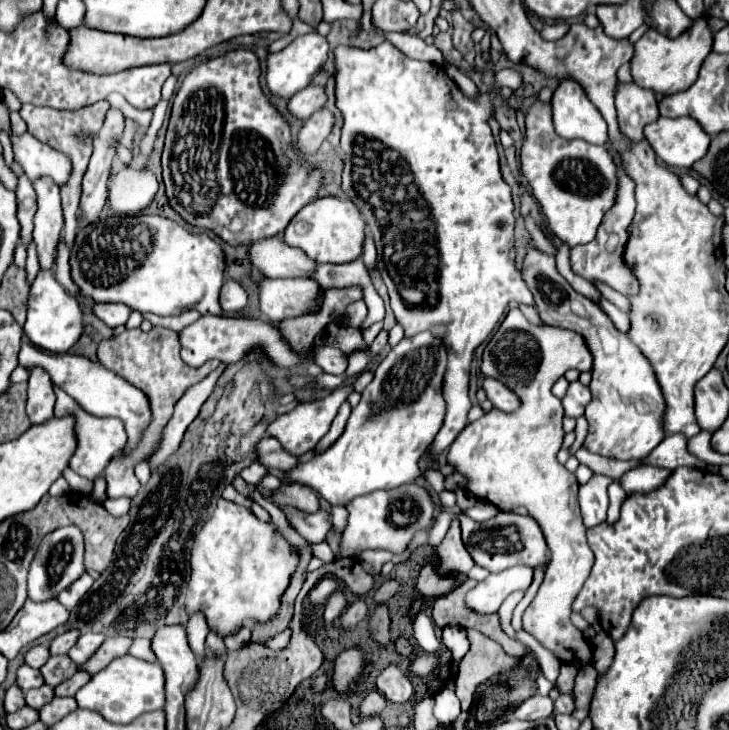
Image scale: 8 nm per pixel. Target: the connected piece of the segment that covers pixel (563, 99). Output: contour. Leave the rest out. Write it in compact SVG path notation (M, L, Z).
M561 80L553 92L551 106L555 132L563 138L583 138L591 144L603 144L607 140L607 122L577 80Z

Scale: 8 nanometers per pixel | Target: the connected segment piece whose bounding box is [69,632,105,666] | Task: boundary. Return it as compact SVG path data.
M87 632L87 634L81 634L79 636L79 642L71 648L71 654L69 658L73 662L77 662L79 666L83 666L97 650L99 646L105 642L105 636L103 634L95 634L95 632Z

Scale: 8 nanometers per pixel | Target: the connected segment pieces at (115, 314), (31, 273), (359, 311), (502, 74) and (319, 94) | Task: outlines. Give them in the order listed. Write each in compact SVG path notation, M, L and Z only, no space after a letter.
M95 304L93 306L93 312L109 326L109 328L115 328L115 326L123 326L131 314L131 308L123 306L123 304Z
M35 244L31 248L27 248L27 266L25 266L25 270L27 270L27 282L31 284L37 278L37 274L39 274L39 262L37 262Z
M357 300L357 302L349 304L347 310L345 310L345 318L347 318L347 322L349 322L353 328L359 328L361 322L365 320L365 316L367 316L367 306L365 306L363 300Z
M503 68L503 70L499 70L497 76L495 76L495 80L497 80L497 88L509 86L509 88L517 90L517 88L523 84L521 72L517 72L517 70L513 70L513 68Z
M307 86L303 90L299 90L287 104L287 110L293 118L305 122L311 114L315 114L319 108L323 108L327 96L323 92L323 88L319 86Z

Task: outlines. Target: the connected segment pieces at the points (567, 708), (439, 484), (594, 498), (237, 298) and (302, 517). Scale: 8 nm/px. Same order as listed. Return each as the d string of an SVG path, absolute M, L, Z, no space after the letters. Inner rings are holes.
M561 694L561 696L555 700L555 714L571 714L573 710L575 710L573 696L565 696L565 694Z
M429 468L429 470L425 472L425 478L427 478L429 486L431 486L435 492L443 492L443 490L445 490L445 476L443 476L439 470Z
M593 476L587 484L579 488L579 504L581 504L581 514L583 522L587 526L597 526L607 520L607 486L613 480L609 476Z
M227 280L221 288L221 308L225 312L231 312L231 310L241 310L247 306L247 292L241 288L241 284L233 282L233 280Z
M285 508L285 514L289 522L297 528L297 532L311 544L323 542L327 534L331 532L331 512L329 510L319 510L315 514L303 514L303 512Z

